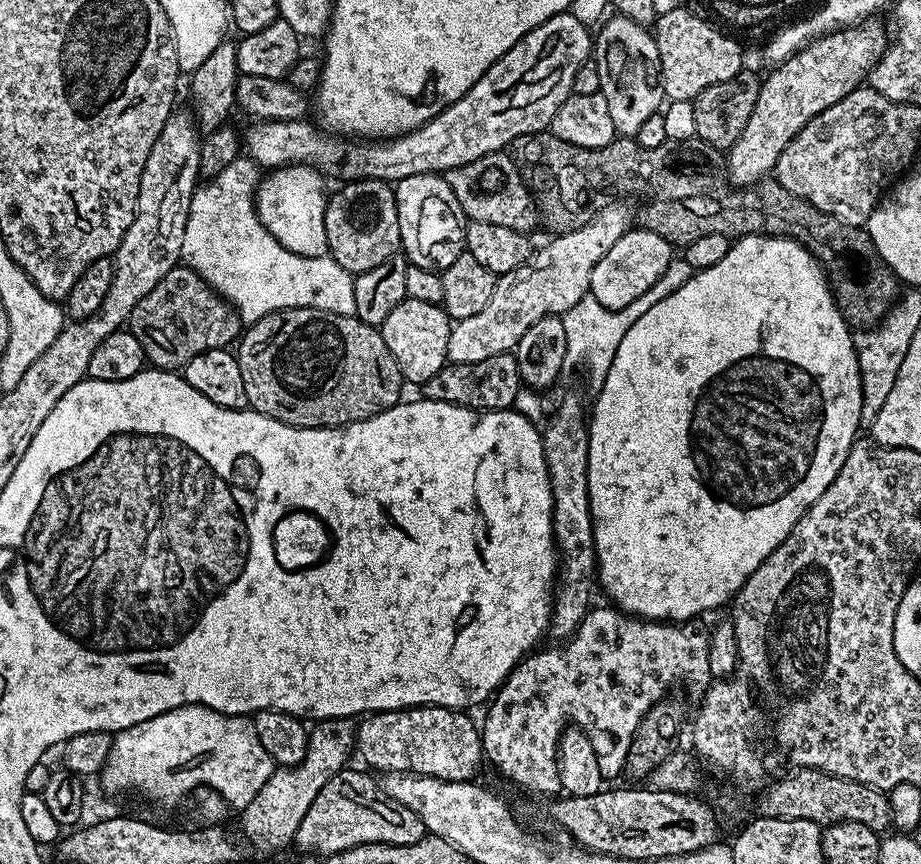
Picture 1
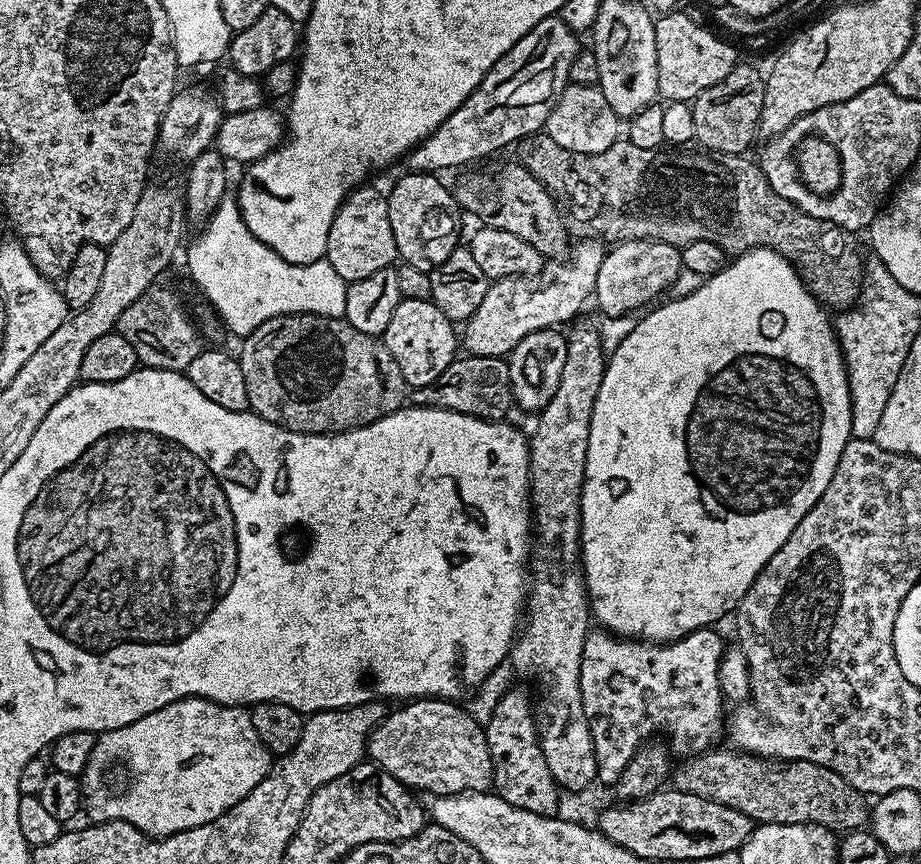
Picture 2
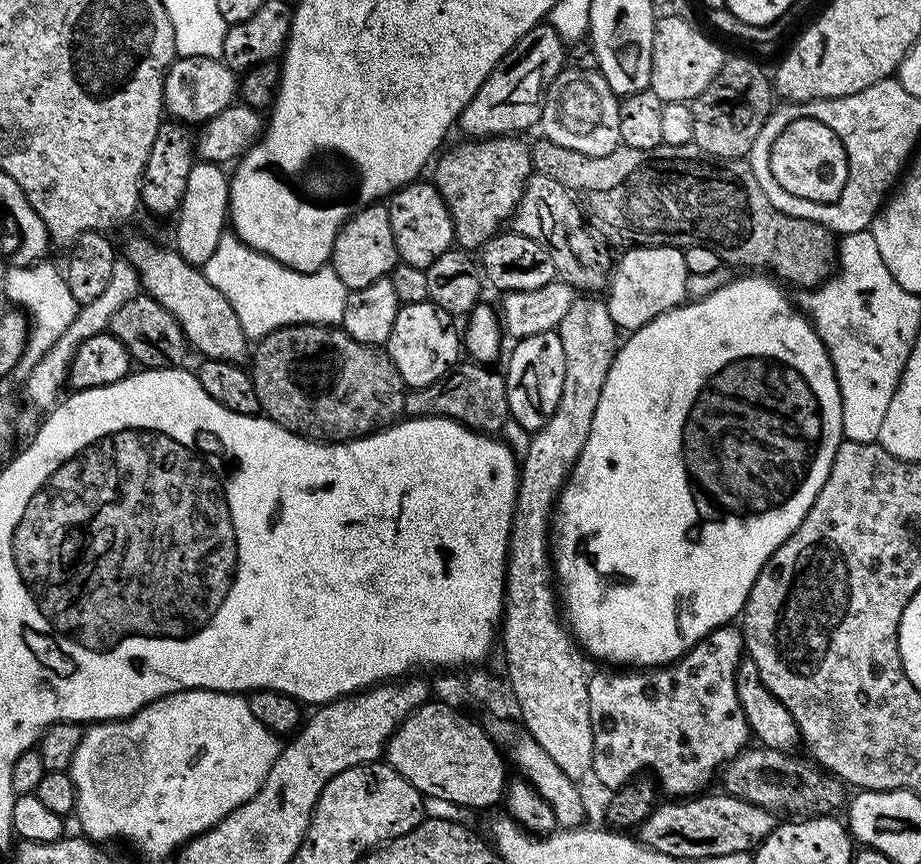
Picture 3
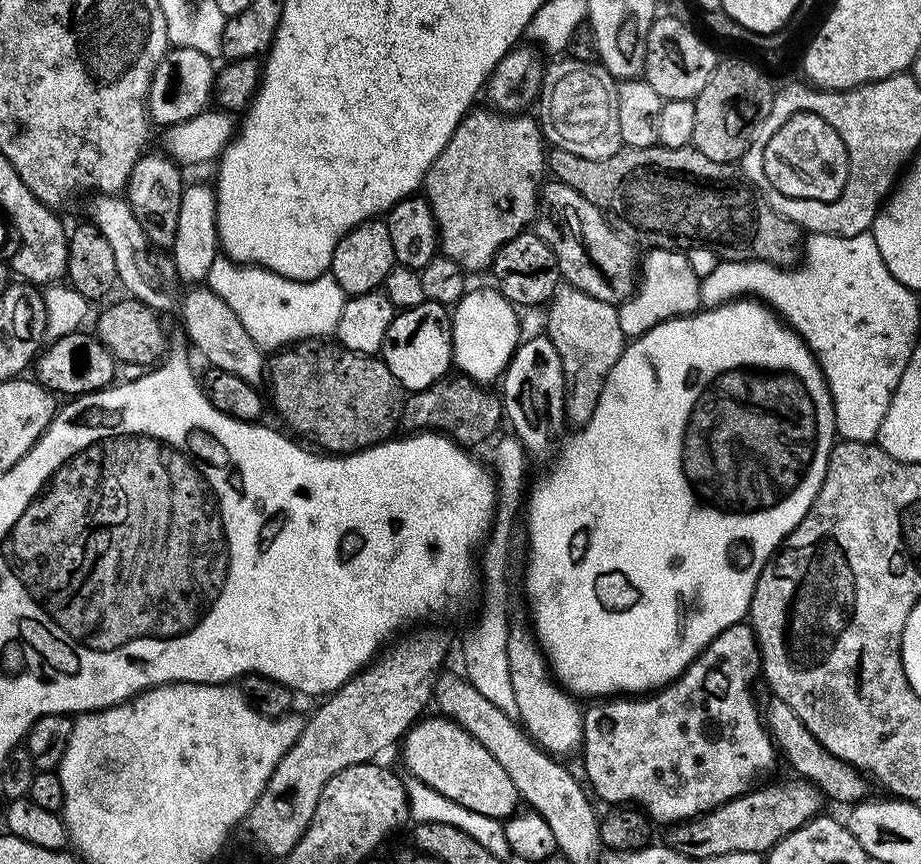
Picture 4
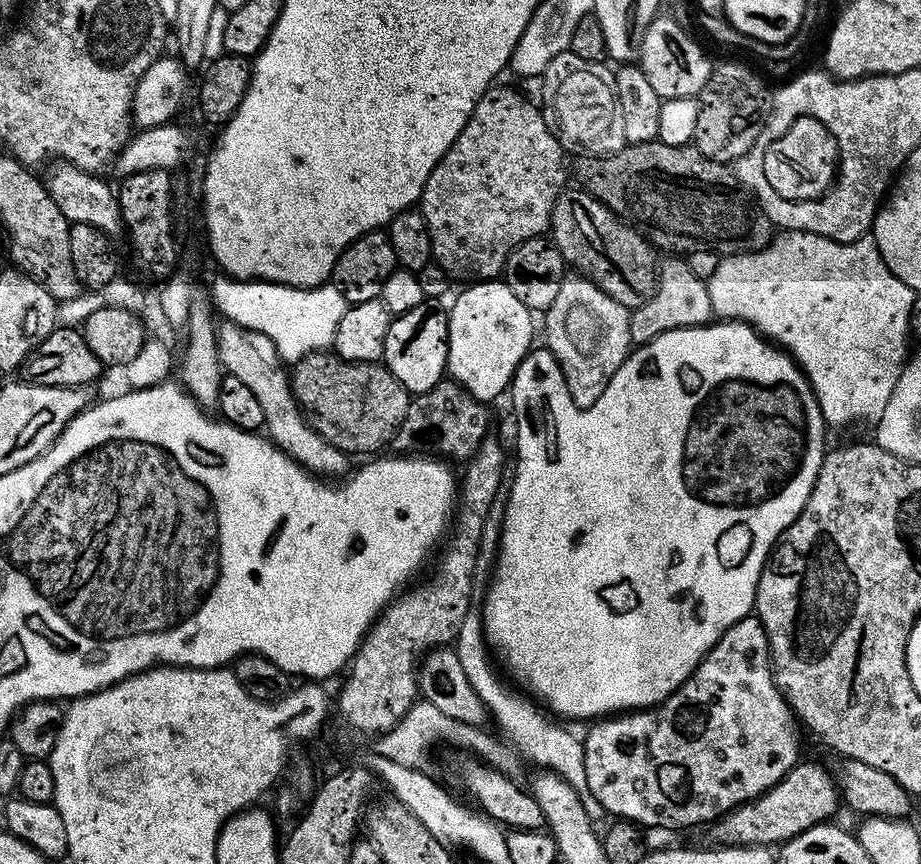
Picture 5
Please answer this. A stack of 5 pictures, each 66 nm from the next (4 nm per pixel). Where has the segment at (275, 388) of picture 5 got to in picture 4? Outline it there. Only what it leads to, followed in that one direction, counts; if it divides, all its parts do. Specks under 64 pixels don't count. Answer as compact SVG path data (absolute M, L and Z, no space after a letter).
M192 286L180 300L179 323L183 325L191 347L201 352L217 372L238 374L242 382L259 385L266 376L266 356L261 348L246 334L246 326L238 322L238 314L218 298L207 286Z

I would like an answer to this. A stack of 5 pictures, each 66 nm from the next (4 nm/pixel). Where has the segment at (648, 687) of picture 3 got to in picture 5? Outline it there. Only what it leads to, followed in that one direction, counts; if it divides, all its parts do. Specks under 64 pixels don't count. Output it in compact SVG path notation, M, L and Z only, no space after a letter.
M754 614L742 617L730 630L722 634L722 638L704 656L704 661L697 666L694 674L682 682L674 694L667 696L661 704L647 710L625 712L613 717L605 717L595 721L584 736L584 748L586 752L587 787L590 794L601 804L605 813L619 818L621 821L631 821L636 825L648 828L692 828L695 824L707 825L709 822L719 820L725 812L732 811L739 804L745 804L747 800L756 800L763 792L768 792L796 764L801 763L800 756L800 732L798 721L793 708L779 686L776 685L776 676L772 673L772 655L766 638L766 630L762 622Z

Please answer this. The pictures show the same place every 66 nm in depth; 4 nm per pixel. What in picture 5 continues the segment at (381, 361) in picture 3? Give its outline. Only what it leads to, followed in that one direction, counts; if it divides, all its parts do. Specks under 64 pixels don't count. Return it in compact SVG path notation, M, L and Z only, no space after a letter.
M328 350L311 352L309 356L295 361L290 368L290 383L296 404L311 428L319 436L326 438L330 446L338 446L338 450L348 453L352 458L379 453L376 452L379 448L387 449L398 426L402 426L410 403L410 393L404 389L402 382L398 382L398 378L394 378L394 374L390 374L390 370L383 363L350 362Z

